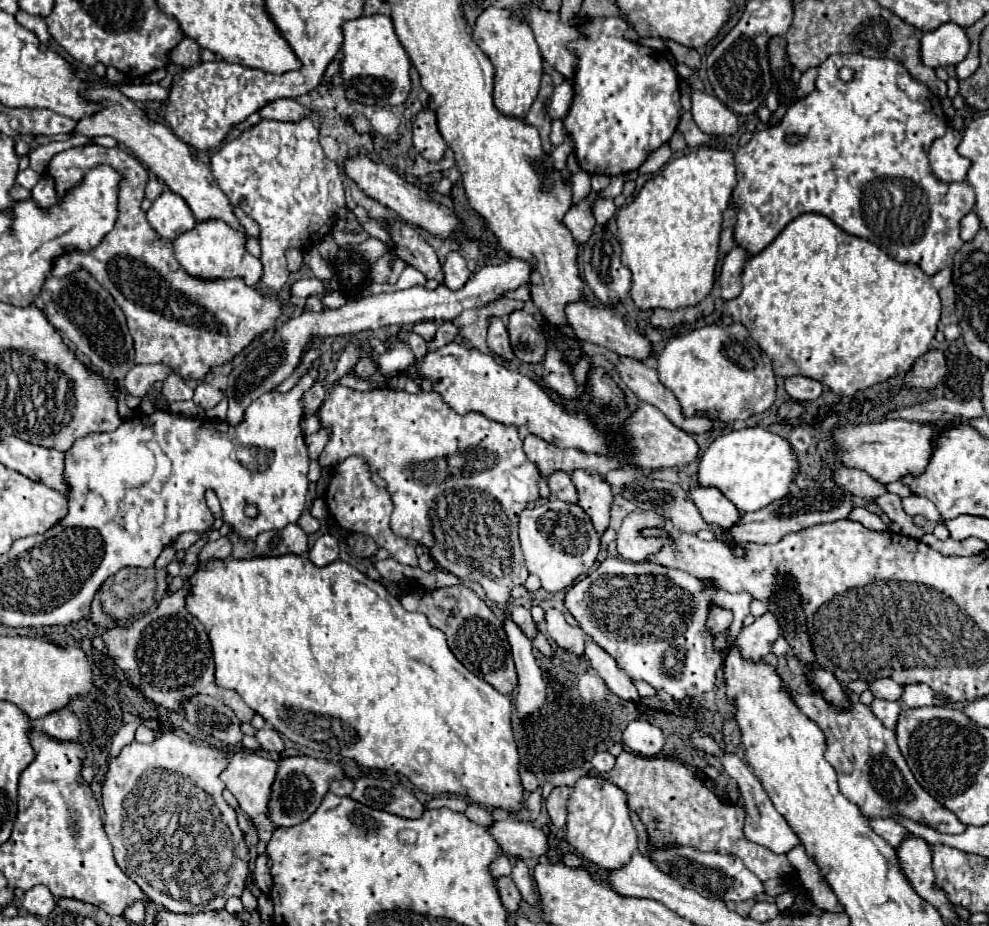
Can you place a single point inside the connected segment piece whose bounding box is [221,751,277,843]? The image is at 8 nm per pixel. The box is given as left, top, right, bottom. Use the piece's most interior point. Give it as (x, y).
(249, 777)

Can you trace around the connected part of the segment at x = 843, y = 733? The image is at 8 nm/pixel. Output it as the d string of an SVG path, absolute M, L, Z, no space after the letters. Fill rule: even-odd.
M789 691L789 697L793 703L805 713L811 721L817 723L817 727L825 733L827 749L825 759L831 763L831 767L839 775L839 789L841 793L853 801L863 815L867 817L893 817L903 815L909 817L921 825L927 825L931 829L937 829L941 833L963 833L965 825L959 823L959 819L947 811L943 805L939 805L913 777L909 771L893 731L887 731L879 719L875 719L873 711L863 705L855 703L847 715L835 711L827 701L823 701L819 691L813 691L811 695L801 695L797 691Z

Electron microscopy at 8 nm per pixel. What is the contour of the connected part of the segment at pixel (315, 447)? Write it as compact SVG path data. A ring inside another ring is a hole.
M317 431L315 435L307 435L305 443L309 447L309 459L315 461L327 443L327 435L323 435L323 431Z

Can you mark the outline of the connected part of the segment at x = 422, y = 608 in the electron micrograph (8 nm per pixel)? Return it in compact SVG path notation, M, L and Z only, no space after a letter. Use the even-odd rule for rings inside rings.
M459 583L455 587L443 587L435 591L417 591L405 595L401 599L401 605L407 611L423 613L435 629L441 629L447 635L449 649L455 653L455 657L471 673L493 685L499 693L509 695L517 687L517 673L511 659L511 647L503 631L503 623L469 587Z

